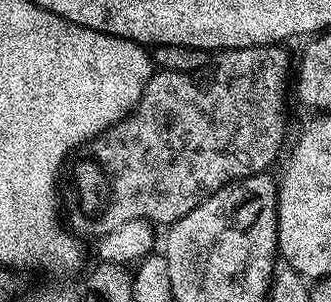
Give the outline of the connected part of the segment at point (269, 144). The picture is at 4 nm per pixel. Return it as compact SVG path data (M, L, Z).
M276 44L273 46L250 46L249 48L237 48L236 50L225 50L222 51L218 55L219 58L210 69L204 68L199 71L197 74L186 74L185 72L169 72L168 70L159 70L158 72L152 73L151 79L149 80L149 84L145 84L145 92L141 92L141 100L138 104L129 111L125 117L119 122L114 122L113 125L109 127L105 132L101 132L97 137L91 138L86 145L85 156L81 156L81 162L79 162L79 166L77 166L77 176L79 176L79 184L81 184L81 204L83 204L83 212L85 212L85 216L87 218L75 218L75 222L77 222L77 226L81 228L81 230L86 231L100 231L100 230L109 230L109 228L115 226L116 224L125 224L125 220L141 220L145 219L146 222L150 222L152 224L160 224L159 222L164 222L164 224L170 224L172 222L177 221L181 216L185 216L192 210L193 208L197 208L197 204L201 204L204 202L209 195L216 194L222 186L228 186L231 182L236 182L237 180L241 180L242 178L248 178L249 176L253 176L254 174L261 174L267 171L270 171L272 168L271 165L275 162L275 157L279 154L279 149L283 146L283 133L287 130L287 98L289 102L289 79L293 74L293 58L290 58L287 55L288 47L283 44Z

